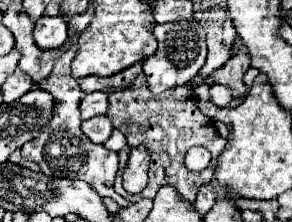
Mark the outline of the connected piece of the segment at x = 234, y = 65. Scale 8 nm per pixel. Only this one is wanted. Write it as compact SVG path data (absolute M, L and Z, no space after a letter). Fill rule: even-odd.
M245 53L233 55L220 69L214 71L210 77L215 83L225 85L231 89L233 97L245 97L247 95L247 85L243 83L243 73L249 69L251 57Z

